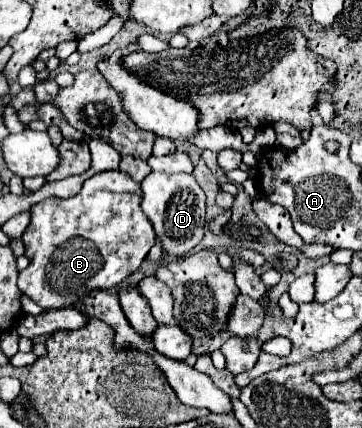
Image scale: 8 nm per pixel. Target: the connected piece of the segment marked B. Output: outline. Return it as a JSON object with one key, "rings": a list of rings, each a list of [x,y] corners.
{"rings":[[[119,170],[99,172],[85,180],[81,192],[71,198],[47,198],[31,208],[31,224],[23,232],[25,256],[31,258],[31,264],[19,272],[17,286],[19,290],[37,302],[43,310],[69,308],[73,302],[89,294],[89,290],[105,290],[119,286],[129,274],[133,274],[151,246],[155,244],[155,232],[149,218],[141,210],[141,184],[135,182],[129,174]]]}

